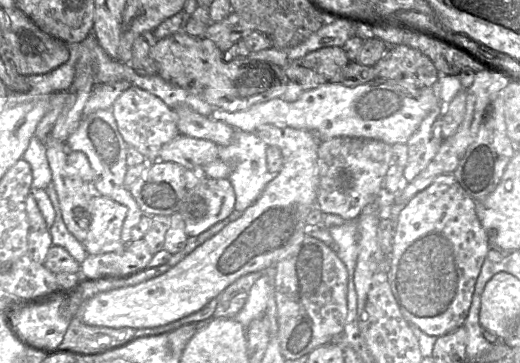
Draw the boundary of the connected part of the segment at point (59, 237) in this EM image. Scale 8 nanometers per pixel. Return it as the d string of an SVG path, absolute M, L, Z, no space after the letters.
M50 184L45 190L55 211L55 219L49 230L52 238L52 244L65 248L69 254L79 264L81 264L85 260L87 252L84 249L82 242L79 242L67 229L63 221L58 196L54 186Z

